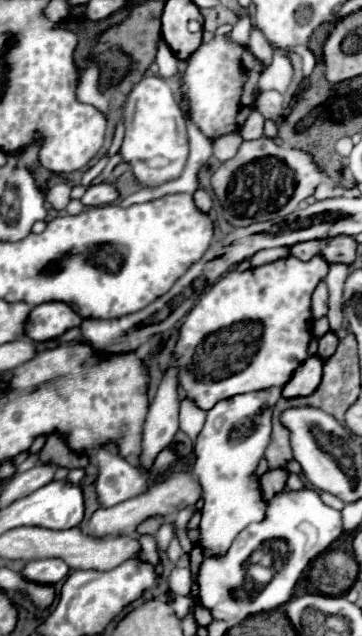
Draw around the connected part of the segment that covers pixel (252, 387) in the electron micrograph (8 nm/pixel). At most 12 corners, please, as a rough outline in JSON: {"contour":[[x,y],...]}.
{"contour":[[328,263],[230,271],[174,349],[200,409],[284,387]]}

